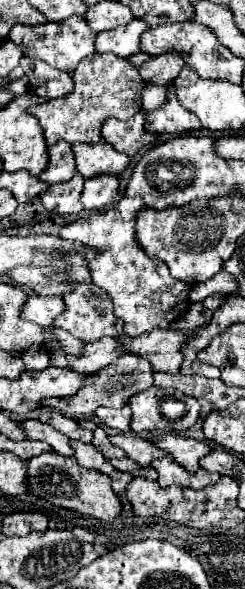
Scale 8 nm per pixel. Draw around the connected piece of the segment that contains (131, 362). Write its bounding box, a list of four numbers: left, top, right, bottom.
[44,354,152,416]

